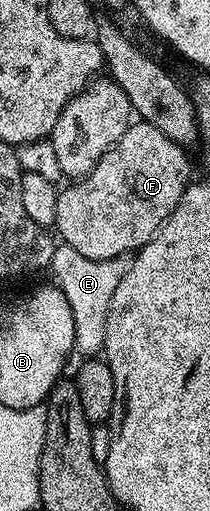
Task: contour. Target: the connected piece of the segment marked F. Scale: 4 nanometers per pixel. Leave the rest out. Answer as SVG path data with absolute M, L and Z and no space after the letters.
M145 122L131 123L129 130L100 158L100 162L90 173L81 177L71 188L62 188L58 194L54 228L59 232L61 243L80 250L84 258L107 260L127 254L137 253L162 229L167 218L176 210L191 183L190 160L186 157L187 149L172 142L156 126Z

